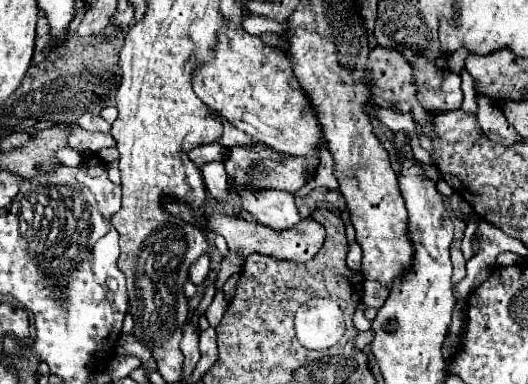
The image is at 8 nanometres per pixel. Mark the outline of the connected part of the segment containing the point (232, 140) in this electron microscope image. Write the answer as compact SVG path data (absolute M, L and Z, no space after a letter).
M222 118L223 132L218 140L218 144L230 148L230 146L244 146L244 144L252 144L252 138L248 138L248 134L236 130L234 126L230 126L230 122L226 122Z

